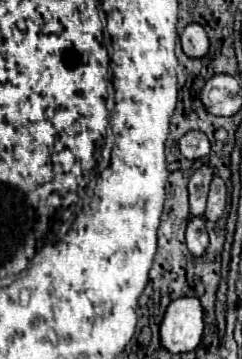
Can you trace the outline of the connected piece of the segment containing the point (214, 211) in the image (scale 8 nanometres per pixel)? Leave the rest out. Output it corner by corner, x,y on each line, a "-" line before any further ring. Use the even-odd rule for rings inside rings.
214,175
212,183
210,183
210,193
208,193
204,217
208,221
218,221
222,217
224,209
226,209
226,185
218,175

